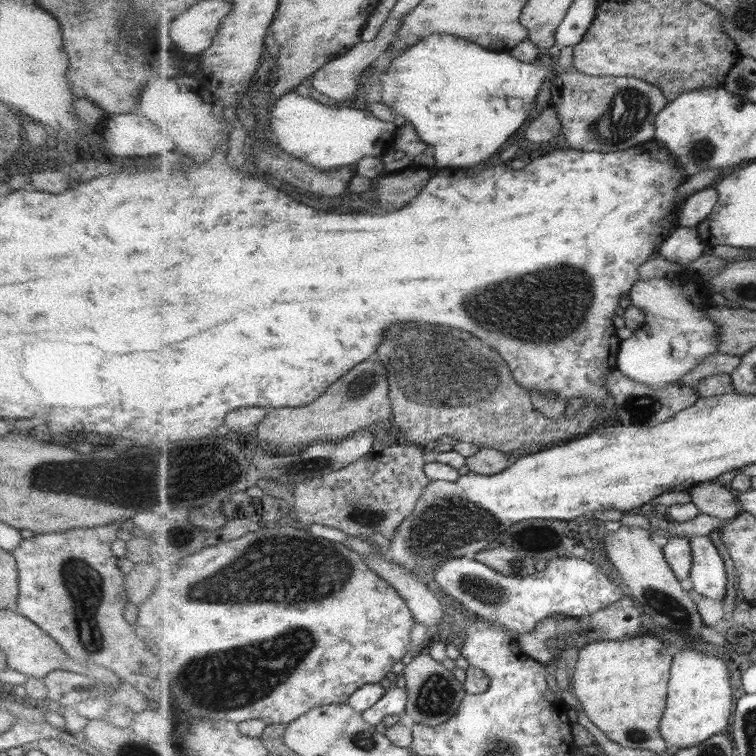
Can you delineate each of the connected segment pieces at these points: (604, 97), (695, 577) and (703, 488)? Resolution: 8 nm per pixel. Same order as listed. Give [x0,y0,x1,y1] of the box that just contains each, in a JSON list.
[[549,70,670,152],[689,536,727,600],[689,481,743,523]]

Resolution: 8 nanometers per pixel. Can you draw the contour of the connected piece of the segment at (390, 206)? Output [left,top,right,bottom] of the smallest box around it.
[376,165,433,212]

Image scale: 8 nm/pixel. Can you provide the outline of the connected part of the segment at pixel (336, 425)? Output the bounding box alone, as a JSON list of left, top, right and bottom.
[255,358,394,450]

